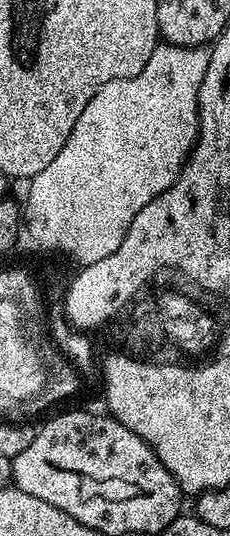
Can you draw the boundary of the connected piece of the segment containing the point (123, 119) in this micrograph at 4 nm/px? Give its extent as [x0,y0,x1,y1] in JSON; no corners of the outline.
[24,42,210,266]

